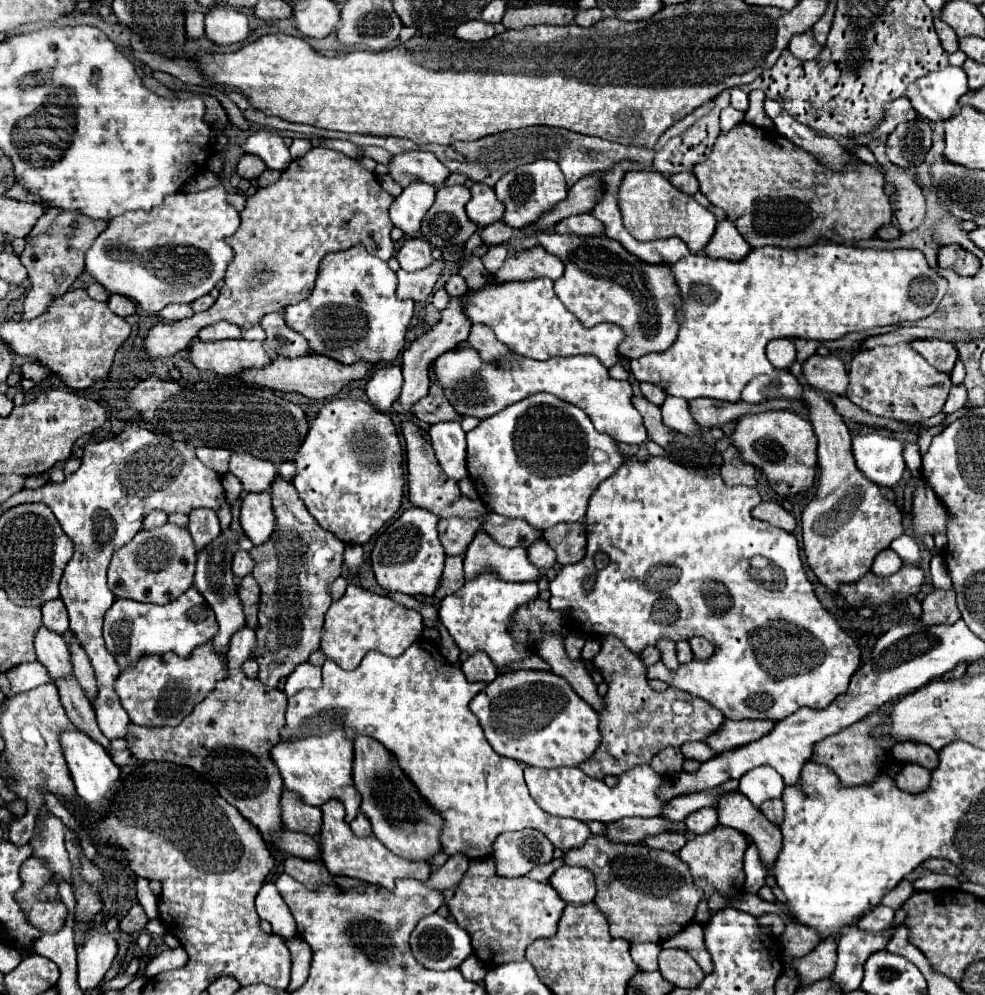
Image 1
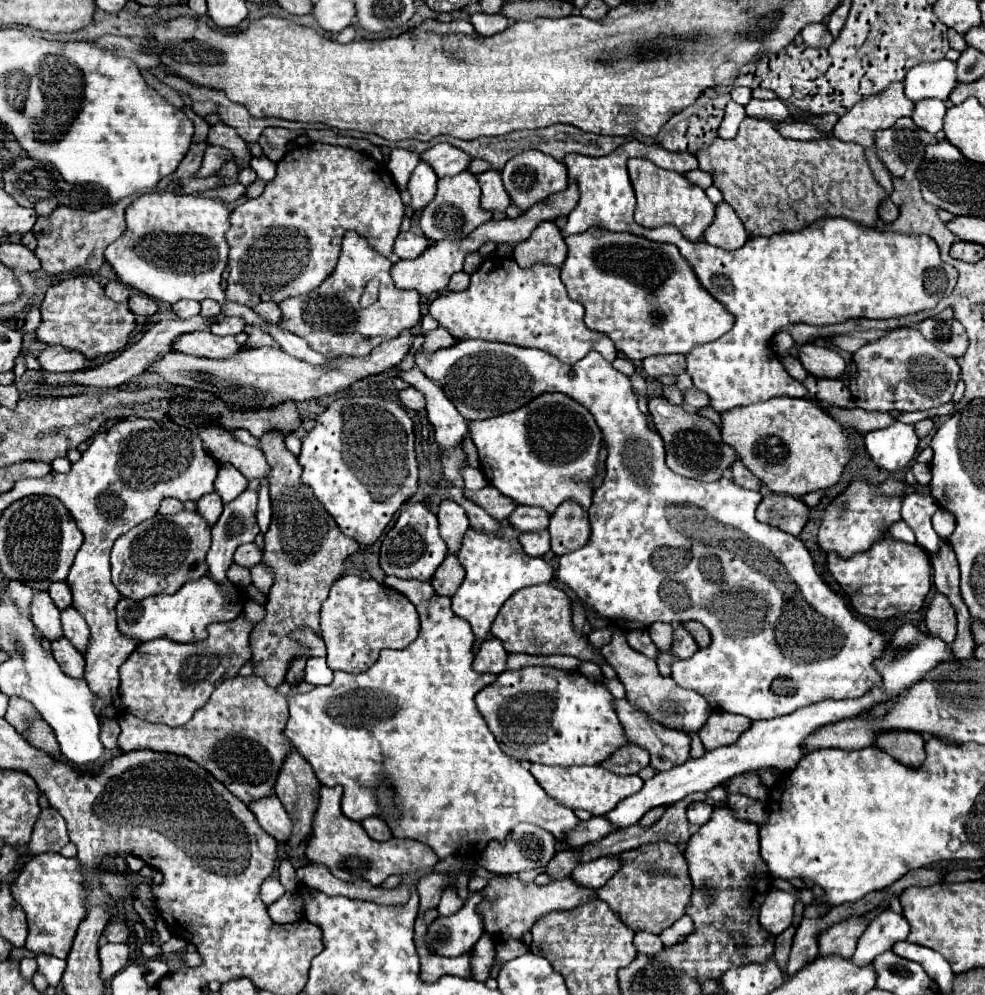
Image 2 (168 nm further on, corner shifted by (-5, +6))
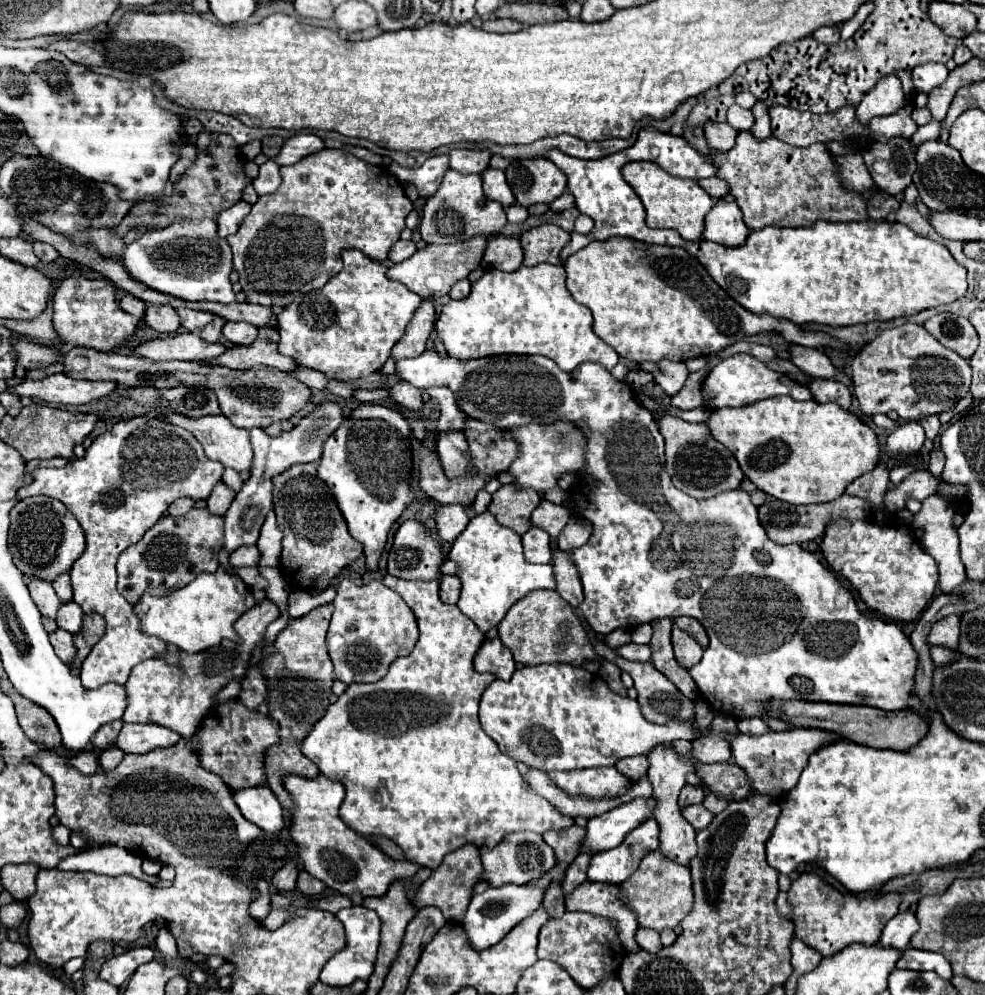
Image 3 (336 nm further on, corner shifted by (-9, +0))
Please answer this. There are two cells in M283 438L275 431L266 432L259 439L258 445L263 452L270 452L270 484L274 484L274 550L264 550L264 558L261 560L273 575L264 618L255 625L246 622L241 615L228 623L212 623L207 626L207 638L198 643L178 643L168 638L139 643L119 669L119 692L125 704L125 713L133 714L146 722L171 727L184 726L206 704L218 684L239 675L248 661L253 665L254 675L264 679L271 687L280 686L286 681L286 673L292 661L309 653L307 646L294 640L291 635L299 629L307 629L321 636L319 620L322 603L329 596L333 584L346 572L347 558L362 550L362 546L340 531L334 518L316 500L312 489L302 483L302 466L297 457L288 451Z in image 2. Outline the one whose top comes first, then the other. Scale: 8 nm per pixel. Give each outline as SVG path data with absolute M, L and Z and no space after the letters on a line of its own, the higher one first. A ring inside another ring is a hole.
M275 431L266 432L266 435L259 439L258 445L263 452L270 452L270 484L274 484L274 550L264 550L264 558L261 560L261 563L271 570L273 584L267 595L265 616L253 625L249 643L254 675L264 679L271 687L280 686L286 681L286 673L292 661L309 653L307 646L294 640L291 635L299 629L307 629L321 636L319 620L322 603L329 596L333 584L346 572L347 558L362 550L361 544L340 531L334 518L316 500L312 489L302 483L302 466L297 457L288 451L283 438Z
M238 615L228 623L207 626L207 638L198 643L178 643L168 638L158 638L139 643L119 669L119 692L125 713L141 720L184 726L194 713L210 699L222 681L234 678L251 661L249 634L253 625Z

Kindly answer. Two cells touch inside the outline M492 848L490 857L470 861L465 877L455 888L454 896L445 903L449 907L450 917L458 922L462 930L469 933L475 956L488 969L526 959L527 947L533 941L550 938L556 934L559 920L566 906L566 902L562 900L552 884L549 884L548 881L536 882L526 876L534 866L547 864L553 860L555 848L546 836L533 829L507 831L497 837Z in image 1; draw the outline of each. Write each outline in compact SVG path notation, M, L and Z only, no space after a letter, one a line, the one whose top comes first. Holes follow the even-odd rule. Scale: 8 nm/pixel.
M533 829L501 833L493 843L491 859L496 862L498 876L526 876L534 866L553 860L551 841Z
M491 857L470 861L454 896L445 904L449 907L450 917L469 933L475 956L488 969L526 959L527 947L533 941L556 934L566 906L548 881L536 882L527 876L498 876L496 862Z

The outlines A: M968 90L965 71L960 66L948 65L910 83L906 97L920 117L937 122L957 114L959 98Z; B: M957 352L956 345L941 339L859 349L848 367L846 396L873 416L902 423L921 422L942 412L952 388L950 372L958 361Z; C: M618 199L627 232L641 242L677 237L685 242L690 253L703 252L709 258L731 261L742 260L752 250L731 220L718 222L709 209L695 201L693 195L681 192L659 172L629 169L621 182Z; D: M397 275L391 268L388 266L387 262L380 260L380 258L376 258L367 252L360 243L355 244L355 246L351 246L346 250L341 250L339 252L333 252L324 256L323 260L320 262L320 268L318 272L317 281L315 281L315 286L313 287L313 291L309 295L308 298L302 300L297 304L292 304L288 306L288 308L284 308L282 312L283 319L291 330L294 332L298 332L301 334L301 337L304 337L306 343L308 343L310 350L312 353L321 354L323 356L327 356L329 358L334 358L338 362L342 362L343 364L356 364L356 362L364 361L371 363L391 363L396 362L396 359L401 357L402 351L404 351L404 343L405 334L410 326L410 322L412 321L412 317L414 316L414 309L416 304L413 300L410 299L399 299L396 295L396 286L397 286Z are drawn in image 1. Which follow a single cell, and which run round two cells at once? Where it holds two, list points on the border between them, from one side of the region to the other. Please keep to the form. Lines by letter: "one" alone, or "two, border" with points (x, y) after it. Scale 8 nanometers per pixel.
A: one
B: two, border (910, 343), (929, 362), (949, 374)
C: two, border (717, 221), (714, 231), (706, 242), (703, 251)
D: one

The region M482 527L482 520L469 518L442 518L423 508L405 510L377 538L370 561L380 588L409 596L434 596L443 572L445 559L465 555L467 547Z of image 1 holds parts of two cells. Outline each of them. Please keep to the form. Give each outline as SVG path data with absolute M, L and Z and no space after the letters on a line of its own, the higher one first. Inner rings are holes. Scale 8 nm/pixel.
M423 508L405 510L377 538L370 561L380 588L388 592L400 592L409 596L434 596L443 572L445 555L439 540L439 518Z
M442 518L437 523L439 540L446 556L465 555L467 547L482 527L482 520L469 518Z

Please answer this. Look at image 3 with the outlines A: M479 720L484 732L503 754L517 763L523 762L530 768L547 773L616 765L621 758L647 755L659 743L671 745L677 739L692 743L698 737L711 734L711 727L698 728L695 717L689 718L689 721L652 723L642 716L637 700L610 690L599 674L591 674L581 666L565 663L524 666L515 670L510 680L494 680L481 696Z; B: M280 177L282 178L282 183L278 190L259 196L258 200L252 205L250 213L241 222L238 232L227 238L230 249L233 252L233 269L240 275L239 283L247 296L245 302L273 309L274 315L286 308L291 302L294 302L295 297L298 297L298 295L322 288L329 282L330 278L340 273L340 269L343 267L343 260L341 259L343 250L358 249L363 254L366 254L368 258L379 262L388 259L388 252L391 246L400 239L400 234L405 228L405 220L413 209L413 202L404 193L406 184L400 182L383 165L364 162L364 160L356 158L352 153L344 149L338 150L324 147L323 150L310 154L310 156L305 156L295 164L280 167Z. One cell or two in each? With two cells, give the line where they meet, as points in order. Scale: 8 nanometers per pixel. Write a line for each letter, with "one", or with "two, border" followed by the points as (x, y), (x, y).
A: one
B: one

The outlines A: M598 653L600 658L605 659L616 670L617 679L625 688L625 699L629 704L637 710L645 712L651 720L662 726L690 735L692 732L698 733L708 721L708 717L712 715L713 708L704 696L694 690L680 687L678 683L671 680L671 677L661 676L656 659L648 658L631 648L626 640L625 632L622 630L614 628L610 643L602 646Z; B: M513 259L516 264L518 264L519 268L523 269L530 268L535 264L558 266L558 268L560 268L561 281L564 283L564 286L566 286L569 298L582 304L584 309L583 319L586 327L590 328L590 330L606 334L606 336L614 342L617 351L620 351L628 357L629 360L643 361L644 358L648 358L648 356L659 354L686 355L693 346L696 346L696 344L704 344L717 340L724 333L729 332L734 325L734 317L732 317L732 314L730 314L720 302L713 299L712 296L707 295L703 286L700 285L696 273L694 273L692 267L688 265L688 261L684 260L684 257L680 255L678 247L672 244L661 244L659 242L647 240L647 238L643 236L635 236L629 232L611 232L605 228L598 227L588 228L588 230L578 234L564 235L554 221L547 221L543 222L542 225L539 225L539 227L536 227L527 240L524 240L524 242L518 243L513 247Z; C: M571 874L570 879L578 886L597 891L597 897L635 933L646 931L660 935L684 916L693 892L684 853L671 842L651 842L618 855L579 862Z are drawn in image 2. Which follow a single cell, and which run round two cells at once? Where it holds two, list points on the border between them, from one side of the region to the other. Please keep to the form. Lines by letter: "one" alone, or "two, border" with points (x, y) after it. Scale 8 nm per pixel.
A: one
B: two, border (564, 235), (566, 256), (560, 268)
C: two, border (617, 855), (616, 857), (620, 861), (619, 869), (602, 887), (596, 890)

